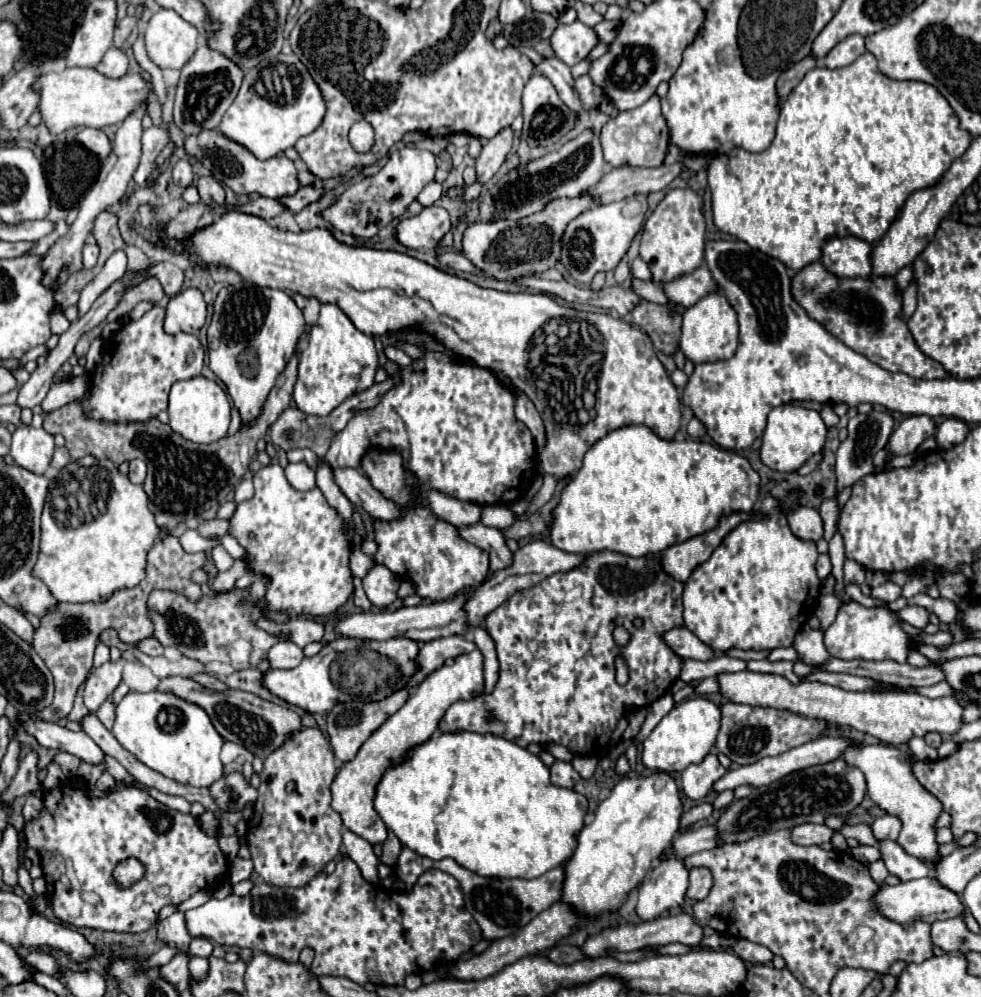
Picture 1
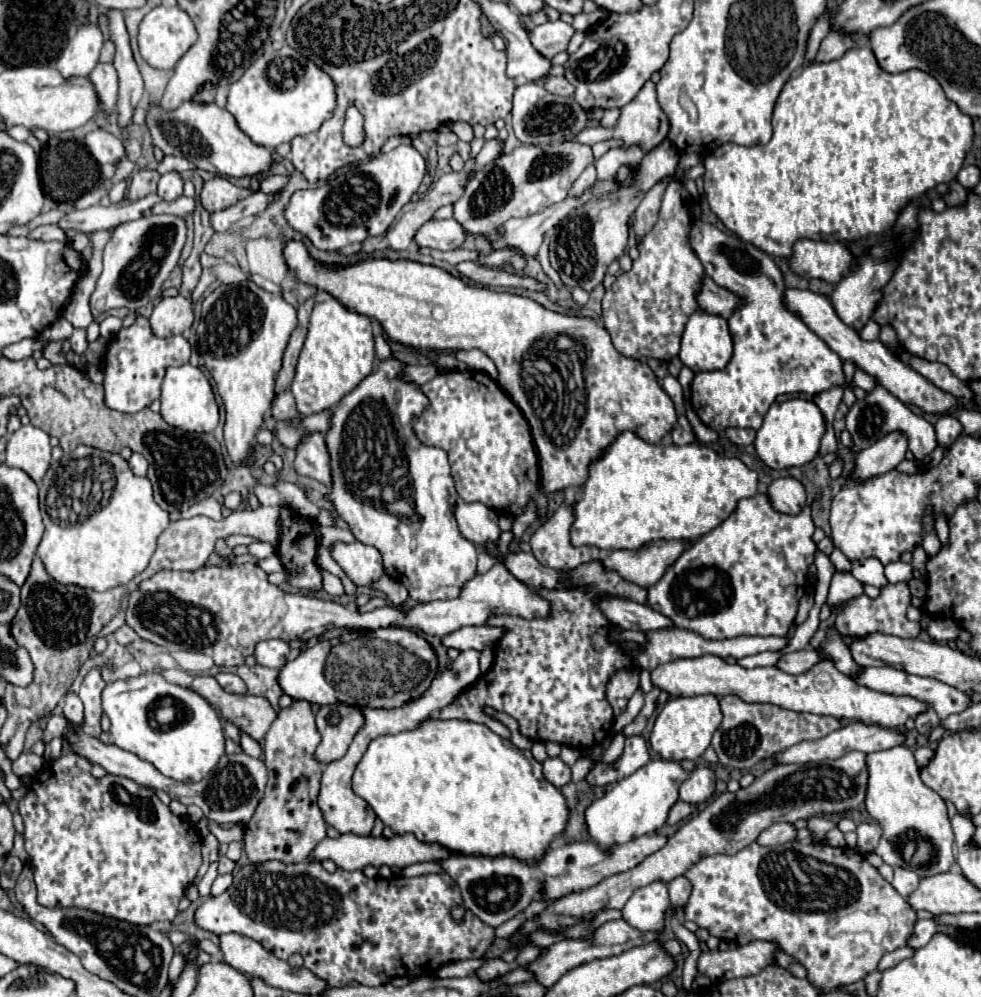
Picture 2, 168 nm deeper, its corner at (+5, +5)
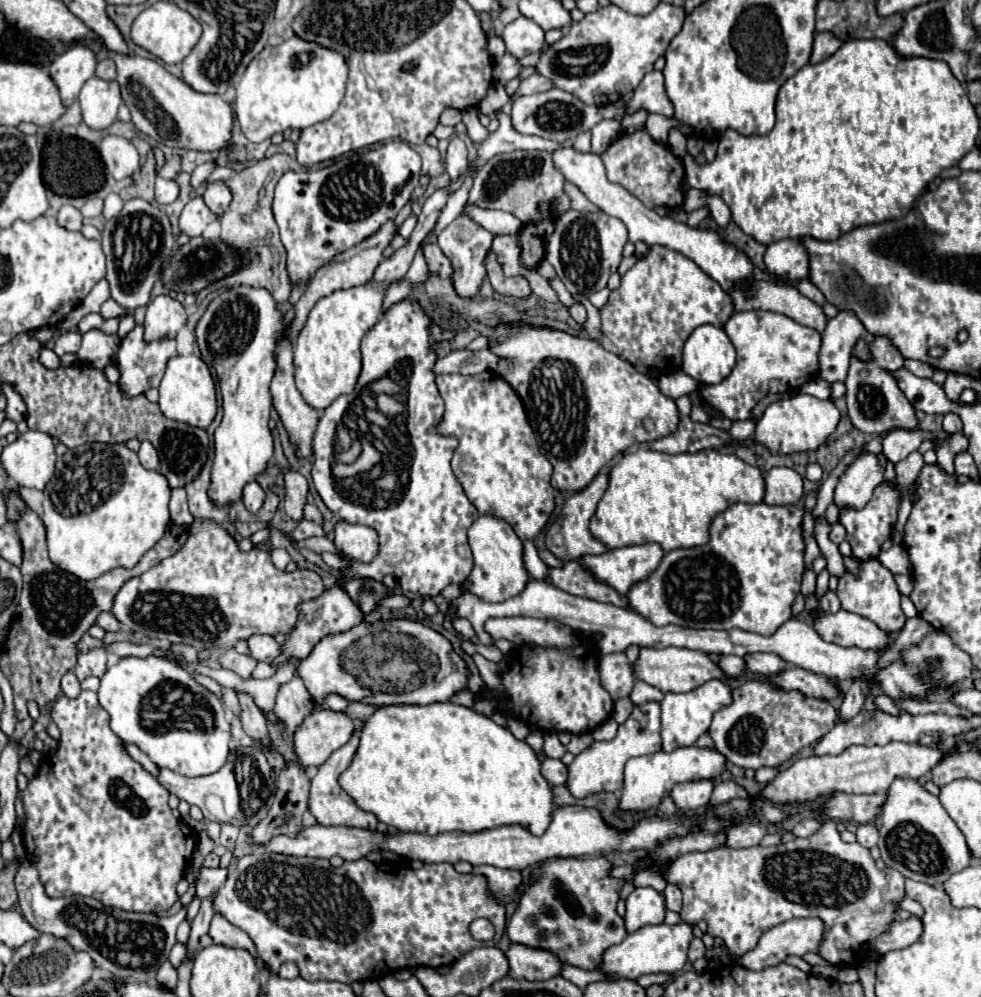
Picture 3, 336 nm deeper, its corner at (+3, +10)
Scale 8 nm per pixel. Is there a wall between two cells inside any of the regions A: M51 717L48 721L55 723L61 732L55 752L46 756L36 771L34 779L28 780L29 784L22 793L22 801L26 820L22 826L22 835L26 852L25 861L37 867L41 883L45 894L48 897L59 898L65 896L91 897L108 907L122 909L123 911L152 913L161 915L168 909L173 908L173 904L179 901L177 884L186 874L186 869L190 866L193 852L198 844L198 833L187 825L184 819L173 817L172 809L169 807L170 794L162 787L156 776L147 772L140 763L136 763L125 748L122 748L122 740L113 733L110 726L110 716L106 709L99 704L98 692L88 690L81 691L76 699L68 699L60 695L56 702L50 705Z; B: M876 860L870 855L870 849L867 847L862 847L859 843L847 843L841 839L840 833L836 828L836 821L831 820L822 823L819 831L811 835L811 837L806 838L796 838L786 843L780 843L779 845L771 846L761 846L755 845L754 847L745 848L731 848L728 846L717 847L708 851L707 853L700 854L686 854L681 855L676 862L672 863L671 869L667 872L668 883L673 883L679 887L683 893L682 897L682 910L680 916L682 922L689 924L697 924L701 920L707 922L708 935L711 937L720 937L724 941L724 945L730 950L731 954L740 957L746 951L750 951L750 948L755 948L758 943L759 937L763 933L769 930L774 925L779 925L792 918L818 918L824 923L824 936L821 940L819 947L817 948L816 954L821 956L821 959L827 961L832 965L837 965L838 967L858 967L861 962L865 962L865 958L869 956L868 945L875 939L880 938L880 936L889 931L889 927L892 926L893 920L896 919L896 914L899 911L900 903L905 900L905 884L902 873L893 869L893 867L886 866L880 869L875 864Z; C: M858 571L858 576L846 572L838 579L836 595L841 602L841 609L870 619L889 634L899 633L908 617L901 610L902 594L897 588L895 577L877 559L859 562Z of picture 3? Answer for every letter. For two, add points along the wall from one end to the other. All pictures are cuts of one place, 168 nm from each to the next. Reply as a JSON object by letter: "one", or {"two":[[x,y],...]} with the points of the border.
{"A":"one","B":"one","C":"one"}

